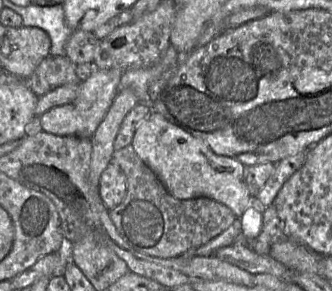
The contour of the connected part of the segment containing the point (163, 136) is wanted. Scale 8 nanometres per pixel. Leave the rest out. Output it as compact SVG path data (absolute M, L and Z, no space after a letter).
M151 113L137 126L131 142L141 160L158 176L166 190L177 199L206 197L229 207L237 217L250 208L253 199L245 181L246 167L239 161L214 153L206 142L167 120L163 115Z

